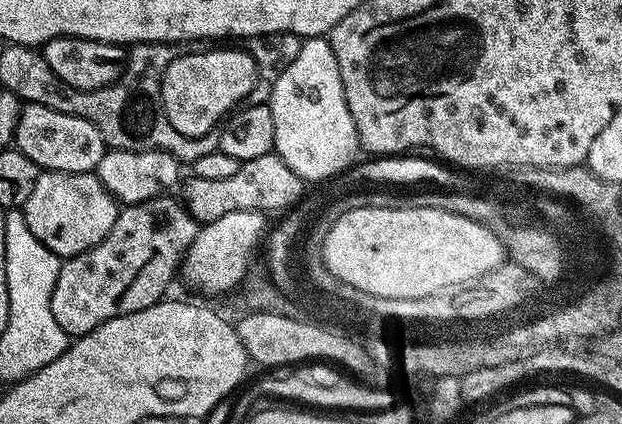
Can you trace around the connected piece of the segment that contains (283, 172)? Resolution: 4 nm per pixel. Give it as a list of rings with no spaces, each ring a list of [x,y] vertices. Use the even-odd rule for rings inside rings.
[[[272,152],[265,156],[257,156],[257,160],[240,162],[237,173],[228,176],[226,180],[201,180],[194,176],[188,177],[182,183],[181,201],[187,211],[195,217],[195,221],[202,224],[221,220],[228,212],[241,212],[242,210],[271,210],[286,211],[304,197],[305,183],[302,178],[281,160],[278,154]]]

